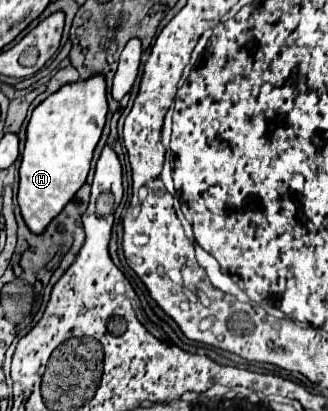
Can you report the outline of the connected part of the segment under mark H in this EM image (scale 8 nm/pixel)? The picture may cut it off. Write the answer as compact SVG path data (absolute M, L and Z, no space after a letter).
M100 72L86 80L62 86L58 92L50 94L34 108L22 150L18 190L20 212L32 232L44 232L50 220L86 182L92 152L102 136L106 112L106 76Z

